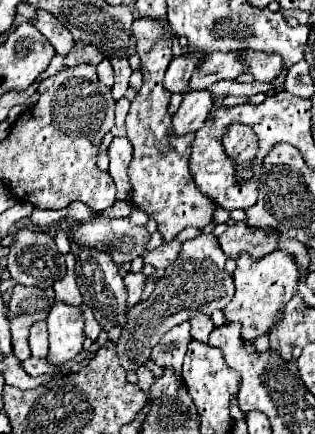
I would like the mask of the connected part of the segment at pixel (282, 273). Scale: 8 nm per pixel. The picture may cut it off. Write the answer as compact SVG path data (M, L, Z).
M274 250L272 254L264 256L262 260L252 260L248 254L240 254L238 268L232 274L234 278L234 298L224 308L226 324L238 322L242 326L242 340L244 344L254 344L254 340L266 334L276 322L280 322L280 314L284 312L286 302L296 292L298 282L298 266L288 252Z

